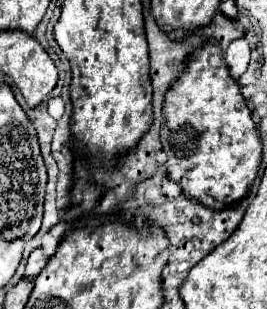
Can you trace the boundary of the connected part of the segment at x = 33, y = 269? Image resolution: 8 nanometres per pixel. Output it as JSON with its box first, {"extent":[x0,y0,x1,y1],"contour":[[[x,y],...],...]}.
{"extent":[24,247,46,277],"contour":[[[38,247],[38,249],[34,249],[32,253],[30,253],[30,257],[28,257],[28,265],[26,265],[26,271],[24,271],[24,275],[26,277],[36,277],[40,271],[42,271],[42,267],[46,265],[46,255],[44,255],[44,251],[42,251],[42,247]]]}

